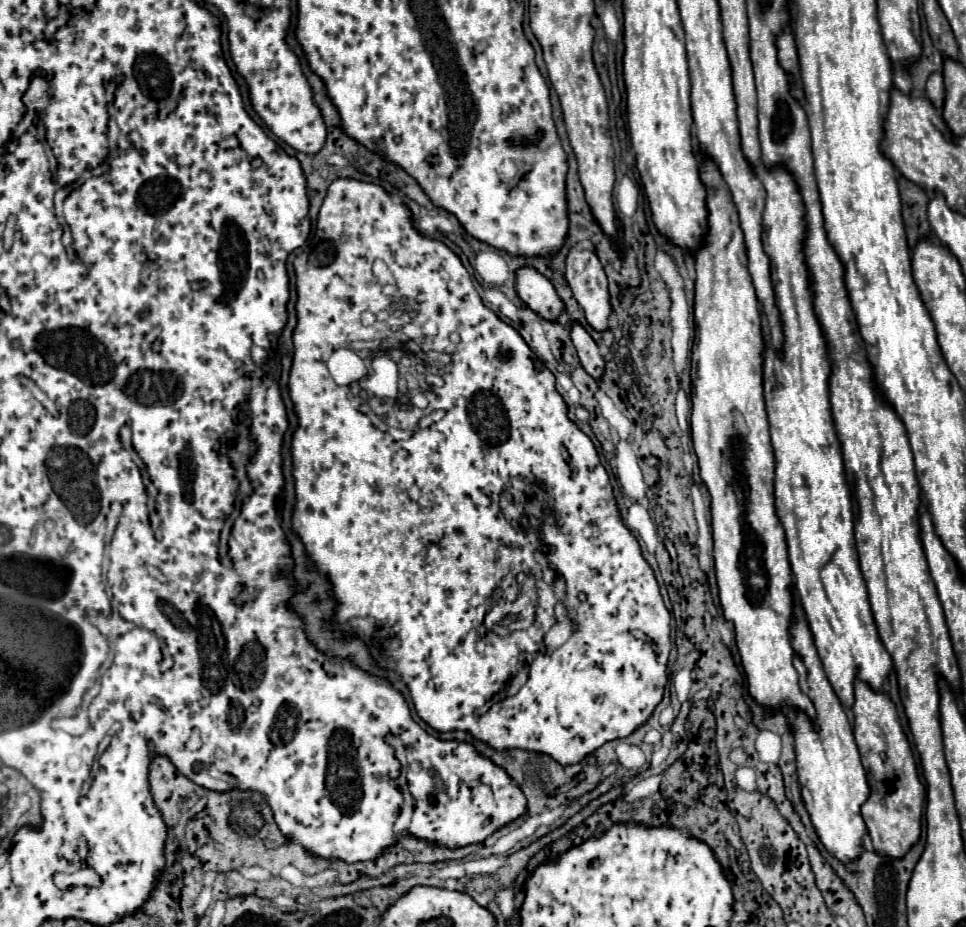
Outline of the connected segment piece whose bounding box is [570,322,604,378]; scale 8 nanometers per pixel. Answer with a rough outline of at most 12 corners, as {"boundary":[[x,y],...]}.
{"boundary":[[580,322],[572,324],[572,338],[584,370],[600,378],[604,358],[598,344]]}

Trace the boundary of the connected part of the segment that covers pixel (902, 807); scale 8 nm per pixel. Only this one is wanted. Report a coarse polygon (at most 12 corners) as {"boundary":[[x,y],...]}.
{"boundary":[[854,682],[876,854],[904,858],[926,790],[896,706]]}

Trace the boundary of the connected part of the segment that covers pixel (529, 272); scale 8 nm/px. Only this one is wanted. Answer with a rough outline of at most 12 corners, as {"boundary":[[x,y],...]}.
{"boundary":[[516,270],[518,298],[546,320],[564,312],[552,282]]}

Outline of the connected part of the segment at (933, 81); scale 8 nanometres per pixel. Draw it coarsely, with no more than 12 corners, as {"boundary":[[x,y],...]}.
{"boundary":[[934,72],[926,82],[926,96],[942,110],[942,74]]}

